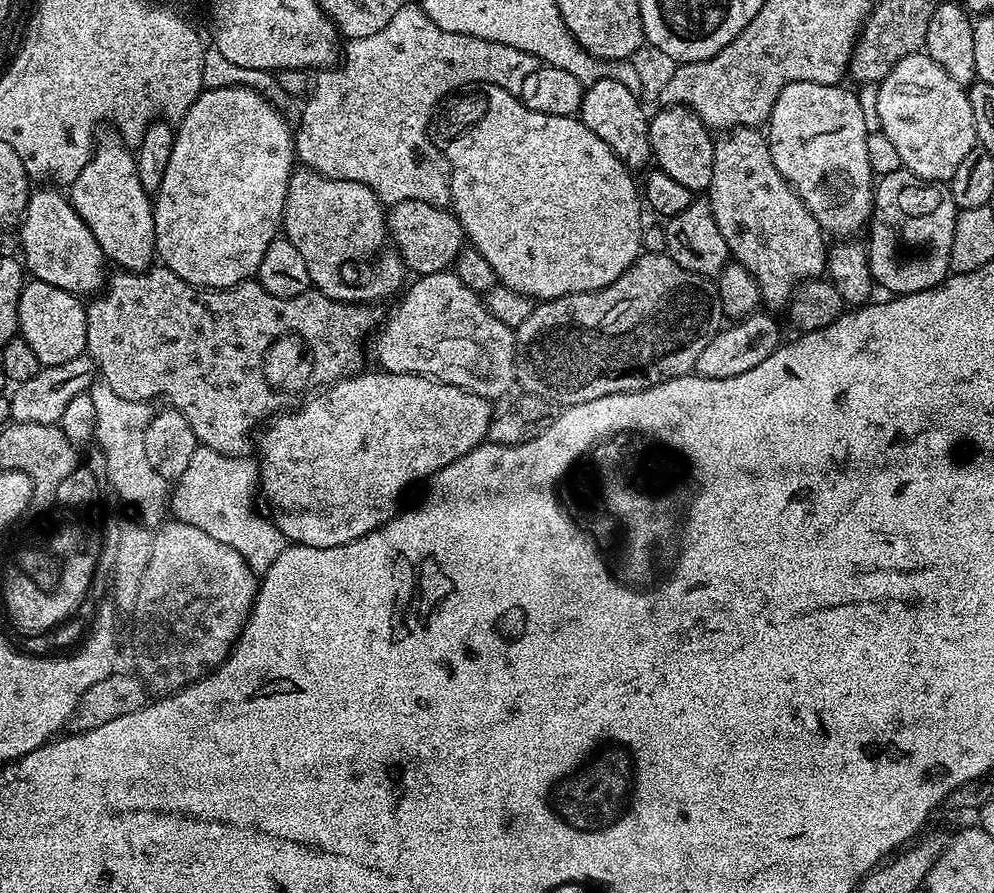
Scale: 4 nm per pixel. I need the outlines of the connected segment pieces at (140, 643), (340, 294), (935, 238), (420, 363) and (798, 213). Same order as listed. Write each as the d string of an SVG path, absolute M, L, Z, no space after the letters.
M172 518L157 528L160 529L152 532L150 560L146 562L134 605L136 620L140 623L140 629L136 632L134 672L153 693L171 694L207 676L227 660L244 623L248 621L248 615L252 613L258 576L250 570L234 546L226 546L224 542L210 538L210 534L202 534L196 526Z
M297 167L288 183L282 232L298 249L298 254L302 254L312 279L311 287L326 294L326 298L340 300L344 304L368 304L383 301L392 293L392 288L402 286L402 276L406 272L404 259L388 235L385 205L380 203L374 190L362 182L331 180L311 168Z
M907 170L881 175L874 188L872 219L866 239L873 281L888 291L885 293L905 296L930 290L948 279L957 211L947 183L924 180Z
M445 270L443 272L435 272L434 274L426 274L427 279L422 280L416 288L412 289L411 295L401 304L400 310L396 312L396 316L389 317L385 315L382 323L377 327L374 333L376 339L376 360L381 369L386 372L393 372L394 374L410 374L413 372L415 376L428 376L431 380L441 380L444 384L450 386L458 386L467 392L478 394L484 400L489 402L496 402L499 396L507 394L511 388L514 388L514 381L516 378L516 337L513 329L508 328L491 314L487 309L485 301L474 290L470 290L470 286L465 284L457 278L455 271Z
M733 128L721 136L715 141L714 178L710 178L706 193L710 210L714 210L714 222L718 222L722 238L726 238L731 259L750 270L758 282L761 301L769 304L769 309L783 309L801 281L815 280L825 271L825 233L806 210L802 198L778 174L763 131Z

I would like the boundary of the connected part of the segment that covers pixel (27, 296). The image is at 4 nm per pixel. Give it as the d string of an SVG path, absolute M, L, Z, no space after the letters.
M29 279L22 290L22 298L18 298L18 322L20 323L18 335L33 348L38 362L45 368L58 366L62 362L70 362L70 358L85 355L88 346L87 321L88 313L81 297L75 292L50 286L50 282Z

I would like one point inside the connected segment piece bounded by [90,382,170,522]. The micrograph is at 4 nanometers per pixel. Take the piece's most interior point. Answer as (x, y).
(120, 422)

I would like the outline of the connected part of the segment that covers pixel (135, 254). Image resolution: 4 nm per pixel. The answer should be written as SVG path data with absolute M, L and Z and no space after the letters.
M110 130L101 131L96 138L91 159L82 168L82 173L69 185L68 197L75 212L86 222L86 226L95 236L99 248L103 250L107 261L112 261L123 271L143 272L153 265L156 256L156 231L152 214L150 194L142 189L138 179L137 164L133 151Z

